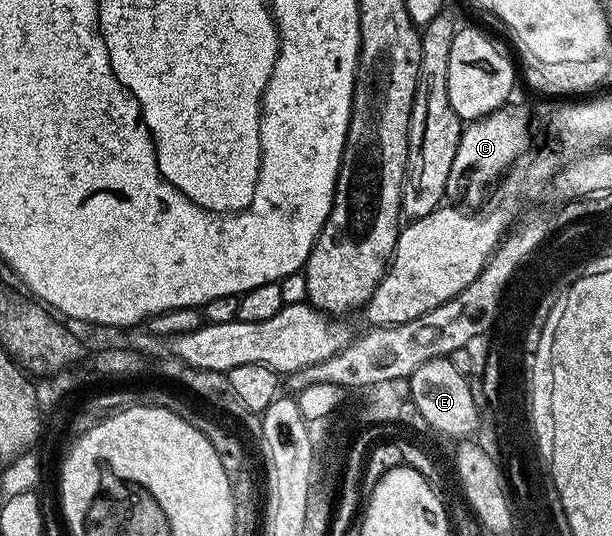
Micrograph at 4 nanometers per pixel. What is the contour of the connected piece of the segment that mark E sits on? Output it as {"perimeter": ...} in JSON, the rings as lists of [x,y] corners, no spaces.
{"perimeter":[[[442,356],[417,366],[417,370],[413,370],[409,377],[409,400],[416,404],[432,433],[440,432],[443,436],[467,438],[467,430],[477,430],[480,427],[479,408],[475,405],[470,382],[463,377],[462,370],[454,364],[455,362],[454,359]]]}

